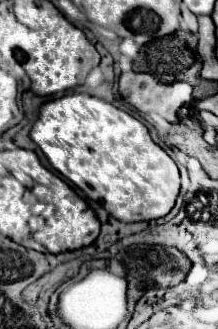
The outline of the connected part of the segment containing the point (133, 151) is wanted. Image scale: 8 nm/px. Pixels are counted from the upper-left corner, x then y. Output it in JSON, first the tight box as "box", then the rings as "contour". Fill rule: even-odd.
{"box":[31,94,181,222],"contour":[[[65,94],[45,102],[39,110],[37,122],[31,128],[31,140],[43,150],[51,166],[61,176],[73,182],[88,199],[103,204],[103,208],[121,222],[149,222],[163,218],[175,206],[181,188],[177,164],[159,144],[153,142],[149,130],[137,118],[101,98],[89,94]]]}

